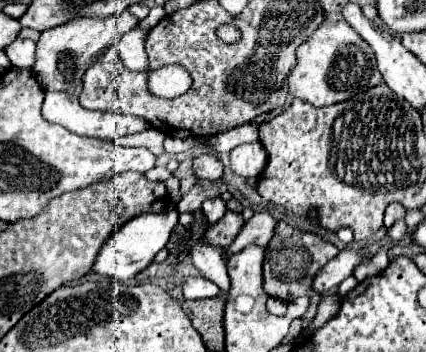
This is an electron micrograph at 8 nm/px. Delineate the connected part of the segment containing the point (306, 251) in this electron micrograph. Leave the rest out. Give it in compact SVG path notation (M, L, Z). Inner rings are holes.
M280 222L276 226L276 234L274 234L272 242L268 244L268 254L264 260L264 290L266 290L266 294L282 300L286 304L300 298L300 296L308 296L310 306L308 306L306 314L302 316L302 320L304 320L304 324L310 324L316 316L316 308L318 308L318 302L322 298L322 294L318 294L312 288L314 276L336 254L338 254L338 248L334 244L330 244L328 240L320 238L318 234L302 232L302 230L290 226L286 222Z

